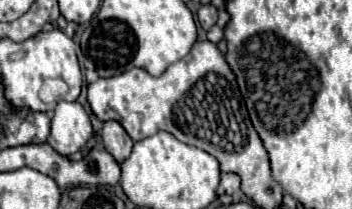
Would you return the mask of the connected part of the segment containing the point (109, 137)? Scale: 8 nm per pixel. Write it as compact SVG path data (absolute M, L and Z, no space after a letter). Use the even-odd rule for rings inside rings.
M105 121L101 135L103 135L103 147L109 149L109 153L113 153L113 157L119 163L125 157L129 157L129 153L133 149L133 141L125 133L125 129L121 127L121 123L117 123L117 121Z

